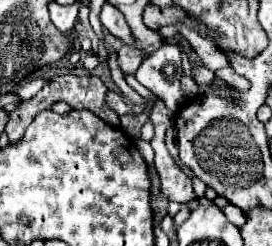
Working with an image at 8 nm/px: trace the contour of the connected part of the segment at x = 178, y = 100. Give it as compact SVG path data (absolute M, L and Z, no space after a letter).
M164 44L140 64L136 70L136 80L162 98L168 110L176 112L184 104L184 96L180 92L182 74L180 48L176 44Z

